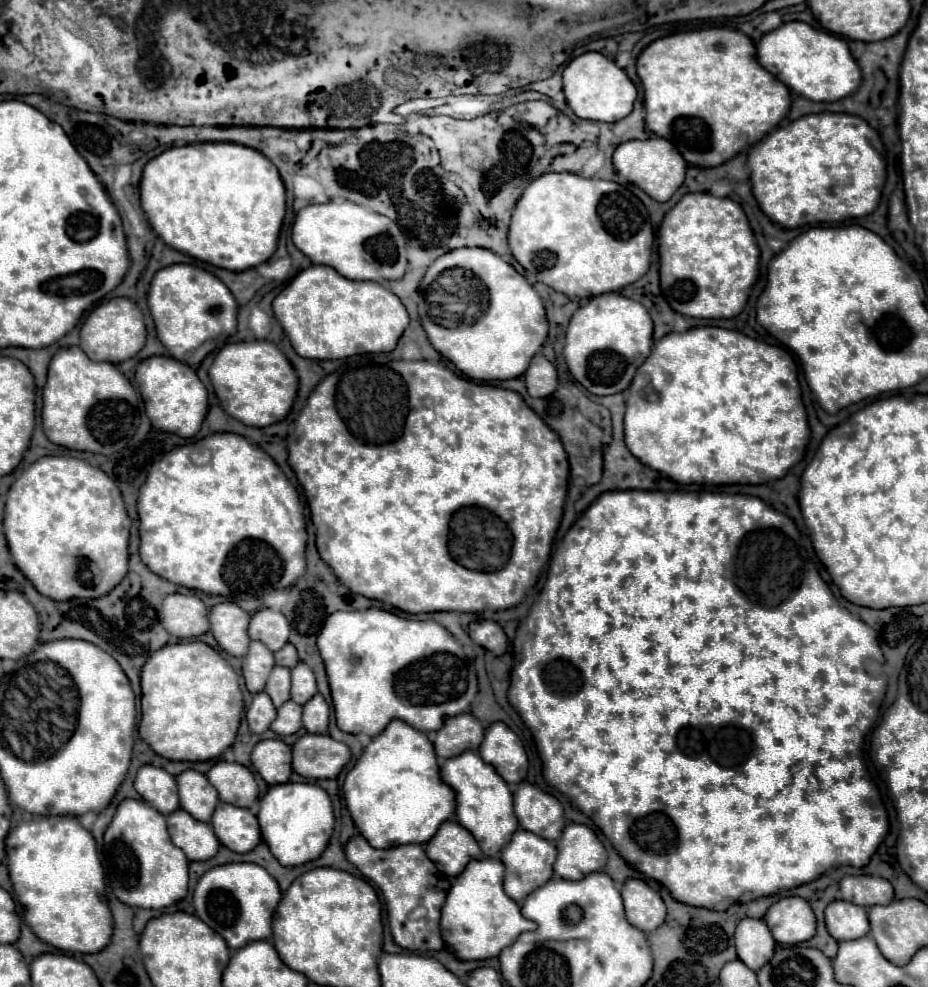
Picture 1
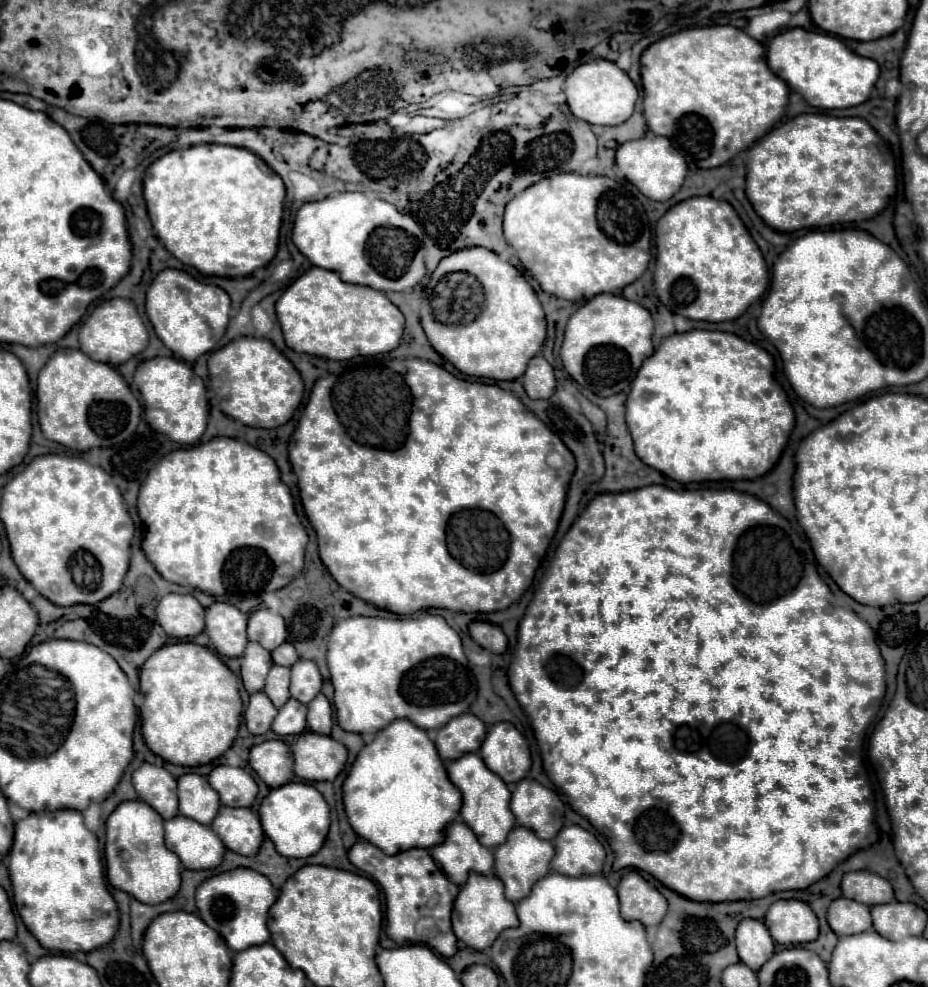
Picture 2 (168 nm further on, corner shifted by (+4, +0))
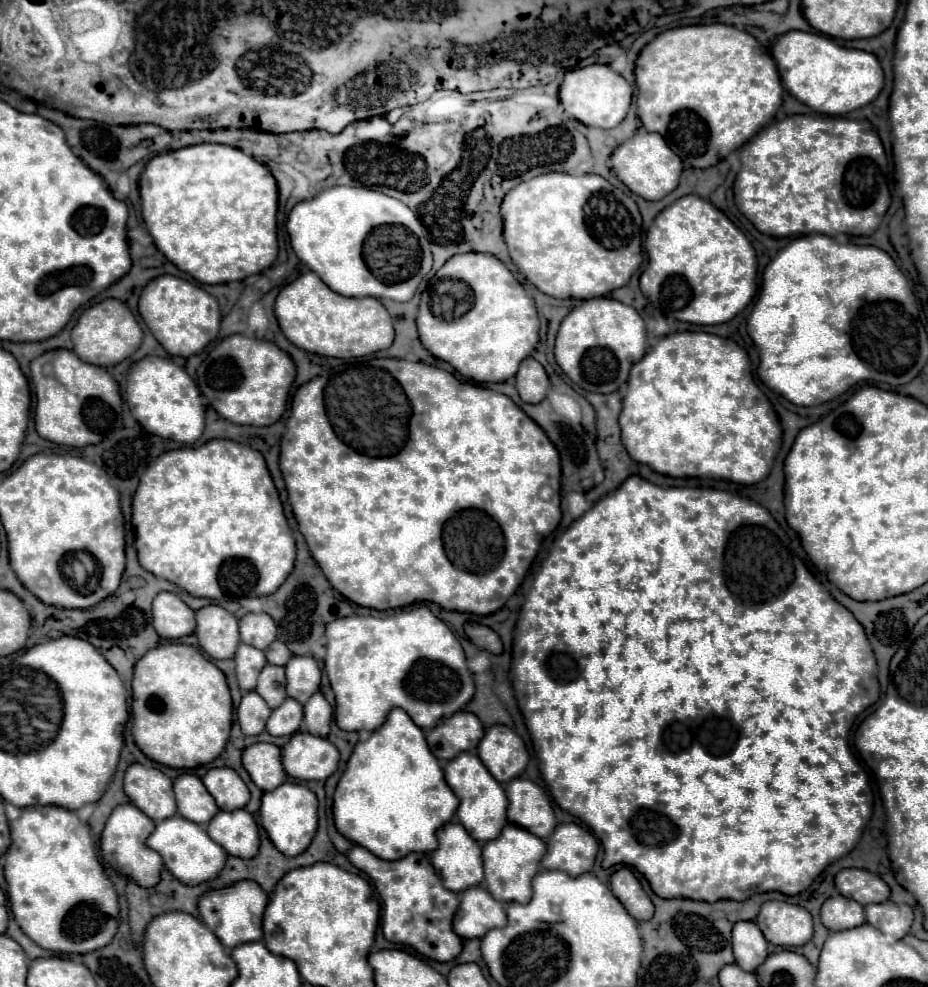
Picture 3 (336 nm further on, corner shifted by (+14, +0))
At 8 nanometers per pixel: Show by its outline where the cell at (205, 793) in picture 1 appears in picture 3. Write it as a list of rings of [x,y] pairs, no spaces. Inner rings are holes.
[[[180,775],[174,779],[174,793],[178,801],[178,813],[194,823],[208,823],[216,813],[216,801],[196,775]]]

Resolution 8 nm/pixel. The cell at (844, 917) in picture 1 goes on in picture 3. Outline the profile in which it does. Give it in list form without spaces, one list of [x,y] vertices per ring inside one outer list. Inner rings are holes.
[[[830,897],[824,901],[820,909],[820,919],[830,931],[844,931],[852,927],[860,927],[866,923],[864,907],[848,897]]]

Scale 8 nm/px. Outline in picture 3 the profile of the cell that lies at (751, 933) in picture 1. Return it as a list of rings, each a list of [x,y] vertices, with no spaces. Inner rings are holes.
[[[738,921],[732,931],[732,947],[736,963],[744,971],[756,971],[768,957],[768,941],[754,921]]]

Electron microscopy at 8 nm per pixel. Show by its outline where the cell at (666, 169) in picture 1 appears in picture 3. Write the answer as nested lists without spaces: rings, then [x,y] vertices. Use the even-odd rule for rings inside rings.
[[[642,133],[624,141],[612,153],[612,169],[632,193],[640,195],[646,201],[658,201],[678,187],[678,179],[682,173],[682,159],[666,145],[662,135]]]

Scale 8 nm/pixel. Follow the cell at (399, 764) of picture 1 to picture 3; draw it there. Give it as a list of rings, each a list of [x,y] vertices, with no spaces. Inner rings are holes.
[[[392,709],[390,715],[388,715],[388,719],[386,719],[386,723],[384,723],[384,727],[376,729],[376,731],[370,735],[370,739],[358,743],[358,745],[354,747],[354,751],[352,751],[352,755],[350,755],[350,759],[348,759],[346,771],[342,773],[342,777],[340,777],[338,785],[336,785],[332,811],[334,811],[336,829],[338,829],[346,839],[350,839],[350,841],[356,843],[356,845],[366,847],[368,851],[372,851],[372,853],[374,853],[376,857],[380,857],[380,859],[394,861],[394,859],[402,859],[404,855],[408,855],[408,853],[412,853],[412,851],[416,851],[416,853],[430,853],[430,851],[434,851],[434,849],[436,849],[436,833],[438,833],[440,827],[444,827],[444,825],[452,819],[452,815],[456,813],[458,803],[460,803],[460,801],[456,799],[456,795],[452,793],[452,789],[450,789],[448,783],[444,781],[444,771],[440,769],[438,759],[436,759],[436,757],[430,753],[430,749],[428,749],[428,743],[426,743],[426,739],[424,739],[422,729],[410,719],[410,715],[408,715],[404,709]]]

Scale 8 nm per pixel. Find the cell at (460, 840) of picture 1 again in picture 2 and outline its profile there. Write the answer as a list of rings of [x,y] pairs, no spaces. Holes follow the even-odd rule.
[[[460,821],[448,825],[444,841],[434,845],[430,855],[438,867],[442,867],[446,877],[456,885],[466,883],[466,875],[470,871],[490,875],[494,869],[492,851],[482,847],[476,835],[472,835],[470,827]]]

